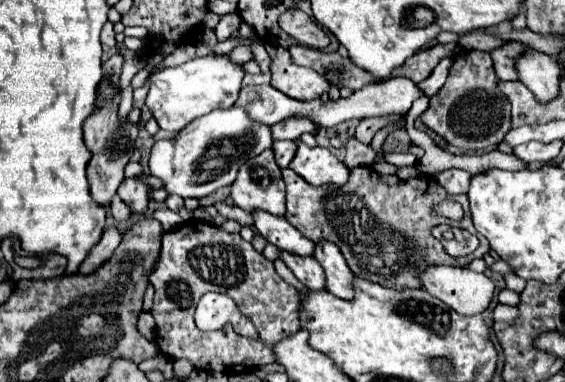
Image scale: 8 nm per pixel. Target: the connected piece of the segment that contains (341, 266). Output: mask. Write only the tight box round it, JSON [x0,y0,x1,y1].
[314,242,354,300]

